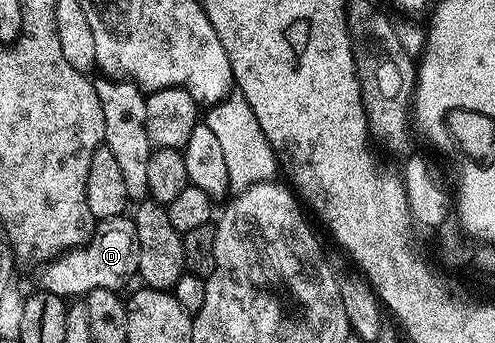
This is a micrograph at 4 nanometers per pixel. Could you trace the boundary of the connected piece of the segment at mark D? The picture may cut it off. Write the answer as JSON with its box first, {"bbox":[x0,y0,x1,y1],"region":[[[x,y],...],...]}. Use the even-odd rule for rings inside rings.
{"bbox":[36,215,138,299],"region":[[[124,215],[100,220],[89,242],[74,247],[55,259],[46,260],[36,268],[36,286],[64,299],[83,297],[91,289],[111,288],[117,291],[124,285],[125,279],[136,274],[138,259],[138,235],[132,218]]]}

